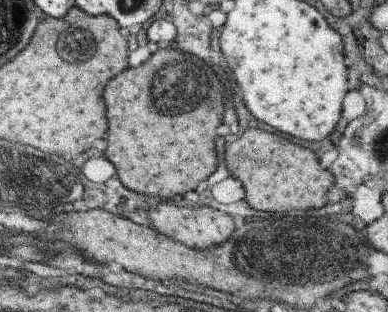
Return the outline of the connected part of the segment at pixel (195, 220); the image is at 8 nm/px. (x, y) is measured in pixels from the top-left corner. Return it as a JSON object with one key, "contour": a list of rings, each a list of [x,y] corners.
{"contour":[[[155,200],[148,208],[148,218],[151,226],[161,234],[199,250],[220,245],[235,230],[233,218],[213,207],[204,205],[199,208],[191,208],[191,206],[184,206],[184,204],[178,205],[172,200]]]}

